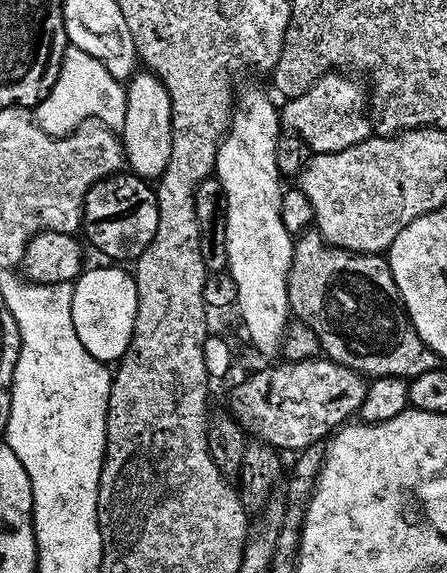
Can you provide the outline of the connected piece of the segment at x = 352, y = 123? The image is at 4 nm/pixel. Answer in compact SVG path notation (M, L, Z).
M350 73L322 75L300 97L285 100L280 107L280 123L308 141L311 152L323 155L343 151L371 138L372 115L368 110L368 91Z

